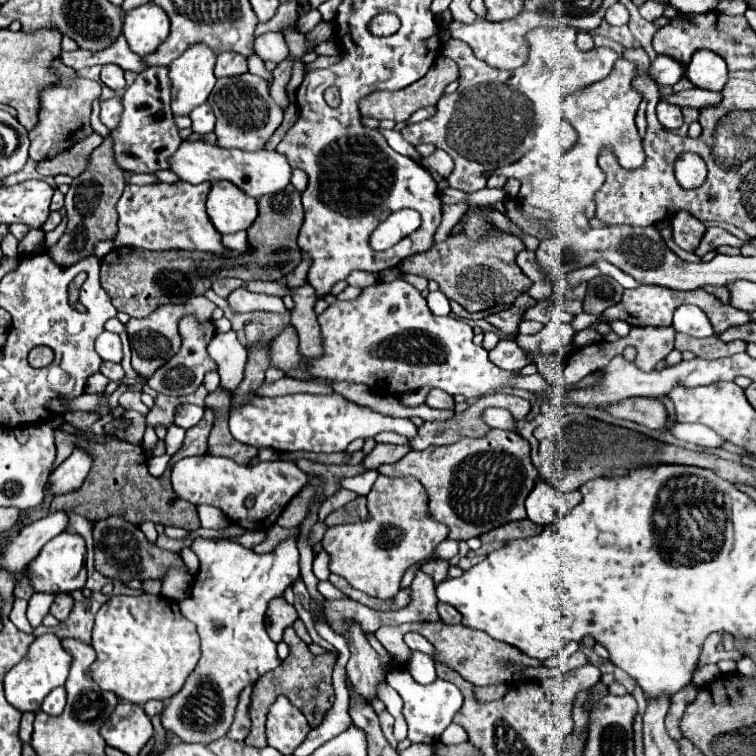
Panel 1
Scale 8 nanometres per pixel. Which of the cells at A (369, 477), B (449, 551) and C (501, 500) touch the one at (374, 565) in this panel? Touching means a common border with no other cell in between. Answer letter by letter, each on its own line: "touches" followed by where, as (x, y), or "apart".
A: touches (371, 487)
B: touches (437, 547)
C: touches (426, 498)

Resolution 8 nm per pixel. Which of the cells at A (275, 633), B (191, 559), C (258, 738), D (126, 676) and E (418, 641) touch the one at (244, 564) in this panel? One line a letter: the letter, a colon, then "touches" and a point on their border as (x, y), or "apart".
A: touches (266, 620)
B: touches (197, 558)
C: touches (266, 672)
D: touches (200, 648)
E: apart

